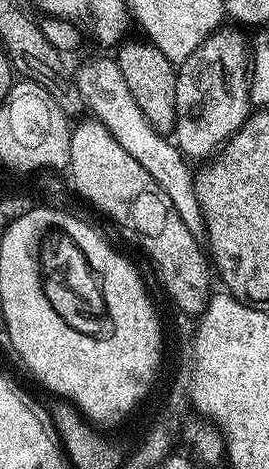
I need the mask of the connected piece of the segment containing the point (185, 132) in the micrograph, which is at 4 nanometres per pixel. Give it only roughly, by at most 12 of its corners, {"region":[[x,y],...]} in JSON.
{"region":[[219,28],[178,67],[173,141],[212,155],[253,110],[253,54]]}

